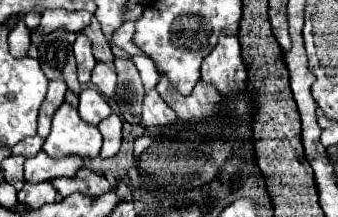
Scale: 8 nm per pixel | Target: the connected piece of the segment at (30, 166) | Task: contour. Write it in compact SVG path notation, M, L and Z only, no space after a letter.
M38 152L36 158L24 162L24 178L28 184L38 184L58 176L74 176L84 166L82 158L52 158L46 152Z

